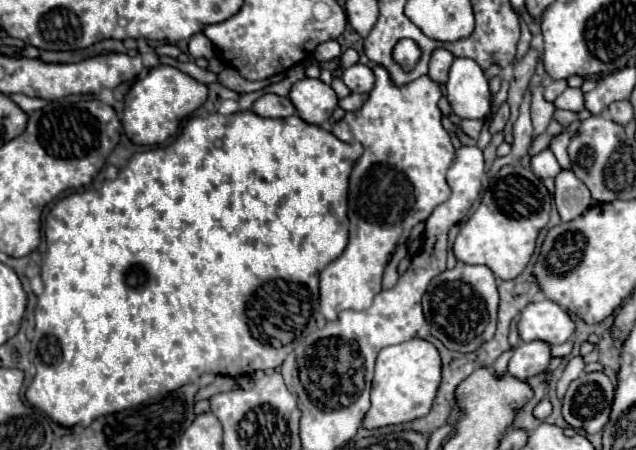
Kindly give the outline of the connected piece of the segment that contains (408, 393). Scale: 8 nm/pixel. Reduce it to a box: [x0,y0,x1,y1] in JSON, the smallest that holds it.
[364,338,440,428]

